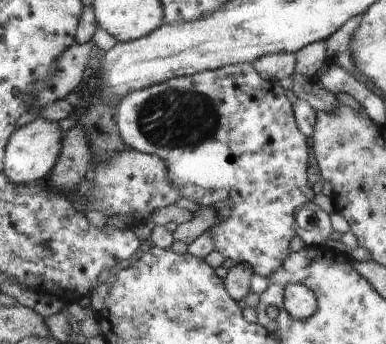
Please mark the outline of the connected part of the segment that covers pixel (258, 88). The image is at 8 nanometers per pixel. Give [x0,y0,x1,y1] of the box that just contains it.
[112,62,314,278]

